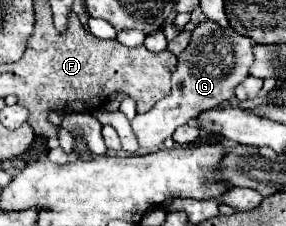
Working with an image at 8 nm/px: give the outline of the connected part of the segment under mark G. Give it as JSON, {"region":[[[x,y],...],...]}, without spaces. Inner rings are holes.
{"region":[[[213,20],[199,22],[191,32],[189,46],[177,56],[177,66],[171,74],[171,94],[159,100],[149,112],[137,114],[131,120],[139,144],[159,146],[179,126],[197,118],[203,110],[213,110],[215,106],[231,98],[237,84],[241,84],[249,76],[249,68],[253,62],[253,46],[255,42],[251,38],[237,34],[229,26],[223,28]]]}

